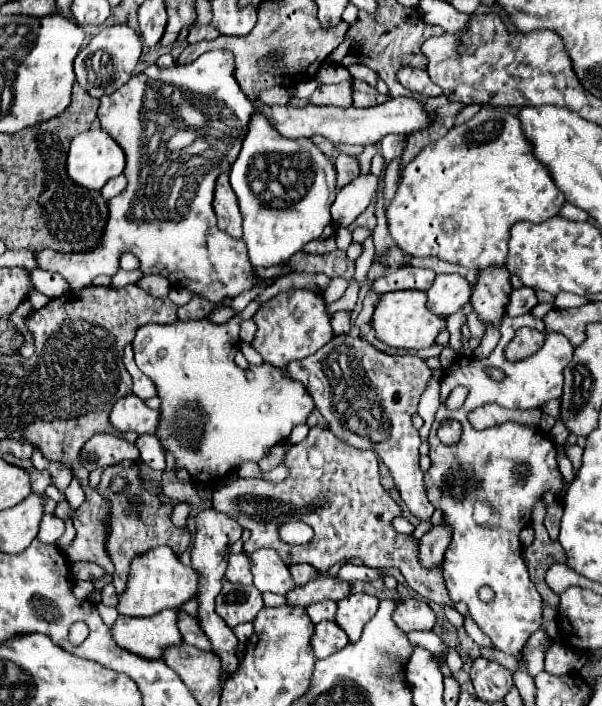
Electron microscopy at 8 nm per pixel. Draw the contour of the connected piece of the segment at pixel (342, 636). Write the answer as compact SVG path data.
M320 622L312 636L312 648L318 658L326 658L346 646L350 640L336 622Z

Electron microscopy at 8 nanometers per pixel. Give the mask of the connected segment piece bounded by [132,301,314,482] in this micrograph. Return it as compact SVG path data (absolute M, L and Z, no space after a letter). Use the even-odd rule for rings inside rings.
M251 302L242 312L234 316L232 320L228 320L226 324L212 324L208 320L190 320L190 322L182 322L182 320L176 320L172 324L144 324L142 328L138 328L136 332L136 338L132 342L132 348L134 348L134 358L136 358L136 364L138 368L156 384L156 390L158 390L158 398L162 400L162 408L160 408L160 414L162 414L162 420L160 420L160 430L158 430L158 440L160 444L170 450L176 458L176 464L180 468L186 468L190 472L190 476L196 480L196 482L208 482L208 480L216 480L216 478L222 478L226 476L228 472L236 470L240 462L246 462L246 460L252 460L252 462L258 462L266 448L282 442L288 438L288 434L292 432L294 426L298 424L304 424L308 414L314 410L314 400L310 400L310 394L306 392L306 388L302 388L302 384L298 384L298 380L290 380L290 376L286 376L284 370L278 370L274 368L272 364L263 363L262 365L255 366L250 365L248 370L242 370L236 366L234 362L234 356L236 356L236 346L238 346L238 322L242 322L245 318L252 318L258 311L262 304L258 302Z

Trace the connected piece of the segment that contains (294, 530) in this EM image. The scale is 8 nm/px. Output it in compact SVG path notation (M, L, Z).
M292 520L292 522L282 524L279 534L283 542L292 545L307 544L314 535L312 528L300 520Z

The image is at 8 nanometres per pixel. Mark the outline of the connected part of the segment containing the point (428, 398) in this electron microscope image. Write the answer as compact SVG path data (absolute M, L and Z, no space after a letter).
M432 378L426 392L422 394L420 408L418 408L418 414L424 420L424 426L418 430L422 440L428 440L428 432L430 432L430 426L432 426L432 420L434 420L434 414L438 408L440 408L440 382Z

